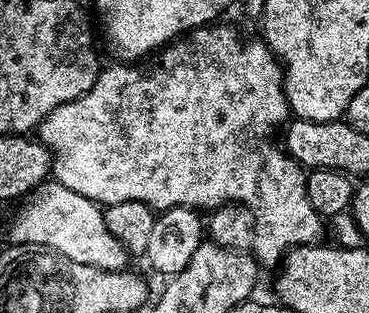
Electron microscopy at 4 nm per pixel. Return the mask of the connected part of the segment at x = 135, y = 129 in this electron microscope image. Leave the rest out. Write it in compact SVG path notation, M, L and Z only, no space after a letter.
M222 22L206 24L204 28L195 28L183 36L177 37L172 44L166 44L152 58L142 59L140 62L116 62L102 67L97 75L95 86L87 90L79 98L51 110L47 118L38 124L35 132L42 144L45 145L51 157L51 176L54 181L67 190L75 190L75 194L83 194L83 198L91 198L102 206L118 204L119 202L143 202L148 208L164 210L167 208L192 208L194 210L212 210L221 208L224 204L234 202L246 207L253 214L253 246L252 255L262 269L276 269L284 260L286 252L304 244L317 244L323 234L323 217L317 213L315 206L311 206L311 198L307 190L306 169L294 162L284 147L265 140L277 127L290 119L289 102L285 93L285 74L283 65L277 55L269 49L264 39L244 40L233 28L228 28Z

